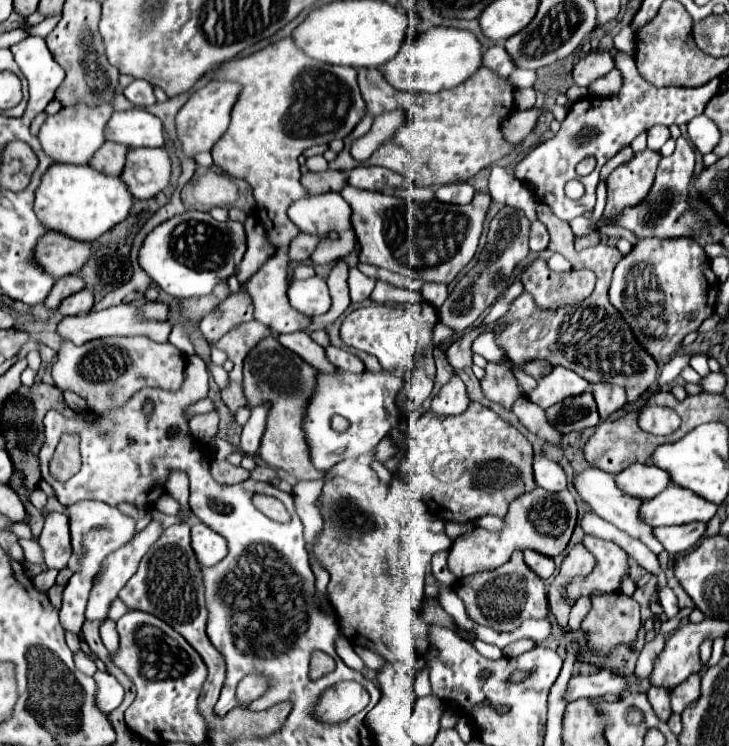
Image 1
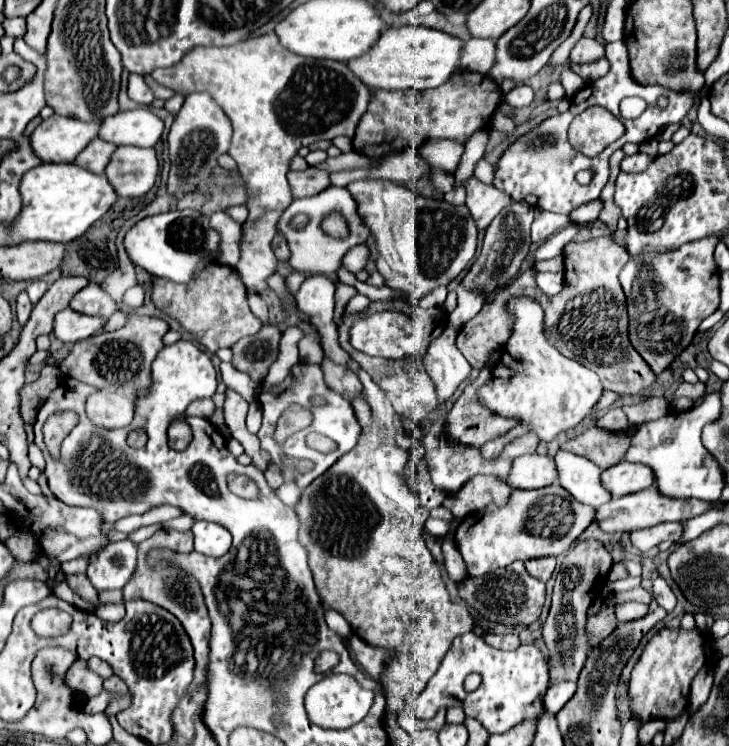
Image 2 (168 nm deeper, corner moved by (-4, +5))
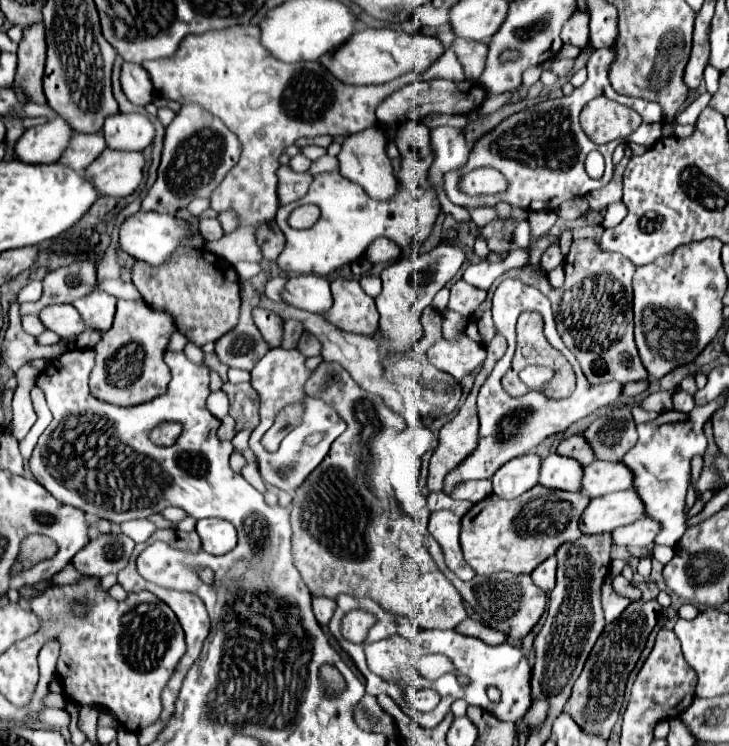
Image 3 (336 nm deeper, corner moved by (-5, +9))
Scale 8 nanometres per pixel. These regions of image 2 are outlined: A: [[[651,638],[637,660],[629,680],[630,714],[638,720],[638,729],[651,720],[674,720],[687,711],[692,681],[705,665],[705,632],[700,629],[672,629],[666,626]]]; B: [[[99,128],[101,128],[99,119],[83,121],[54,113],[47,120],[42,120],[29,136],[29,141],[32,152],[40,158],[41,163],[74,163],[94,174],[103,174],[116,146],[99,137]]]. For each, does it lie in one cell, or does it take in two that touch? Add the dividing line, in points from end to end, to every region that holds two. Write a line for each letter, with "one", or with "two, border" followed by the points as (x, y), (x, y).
A: one
B: two, border (98, 137), (95, 137), (73, 159), (74, 162)

